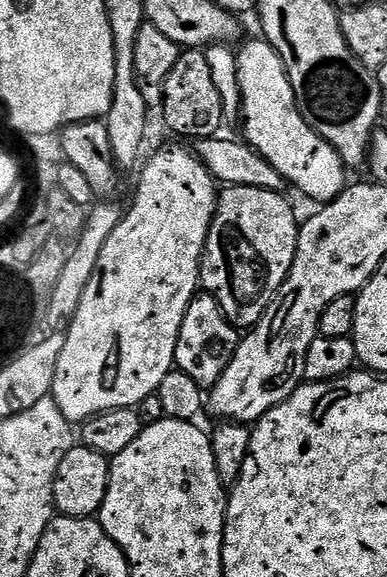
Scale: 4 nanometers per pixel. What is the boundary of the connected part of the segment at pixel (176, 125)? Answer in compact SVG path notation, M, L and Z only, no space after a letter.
M189 47L181 52L171 75L167 75L165 97L159 106L165 112L165 125L181 137L216 137L222 132L223 103L220 101L218 88L211 77L211 68L207 64L204 52L197 47Z

